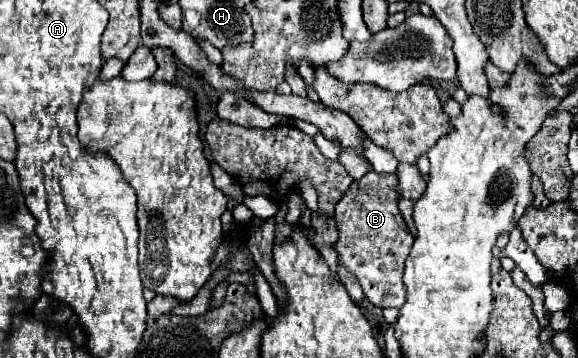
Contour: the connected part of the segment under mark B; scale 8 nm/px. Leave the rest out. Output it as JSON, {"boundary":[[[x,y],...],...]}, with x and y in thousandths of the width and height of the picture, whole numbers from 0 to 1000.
{"boundary":[[[638,478],[607,511],[587,573],[580,578],[580,628],[587,668],[580,701],[593,740],[621,779],[635,835],[656,858],[694,858],[701,846],[697,751],[715,656],[690,595],[690,500],[687,483]]]}

